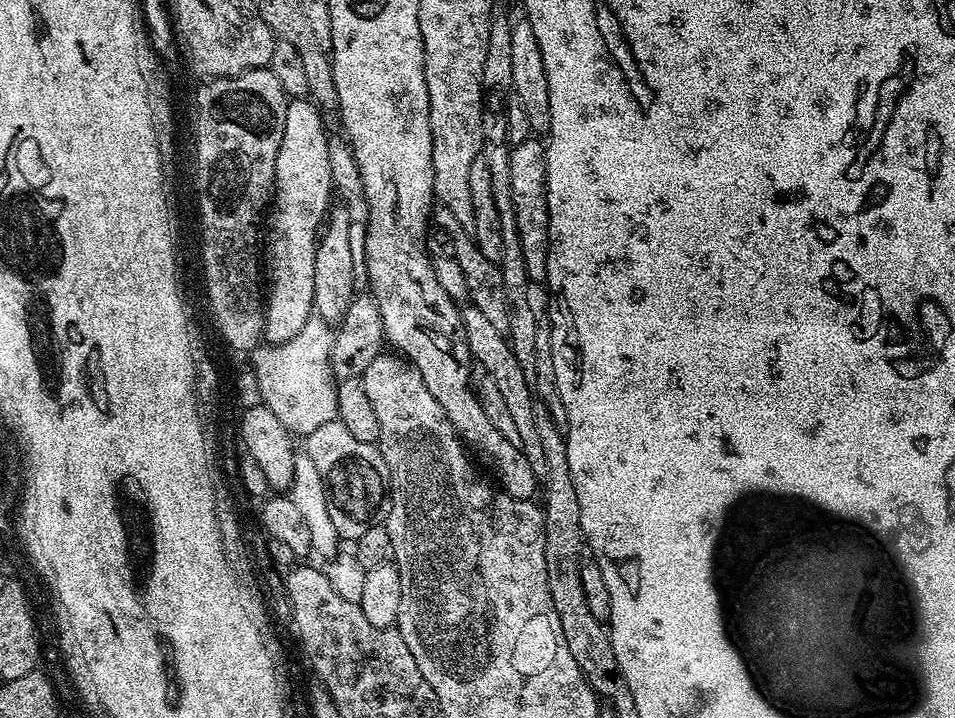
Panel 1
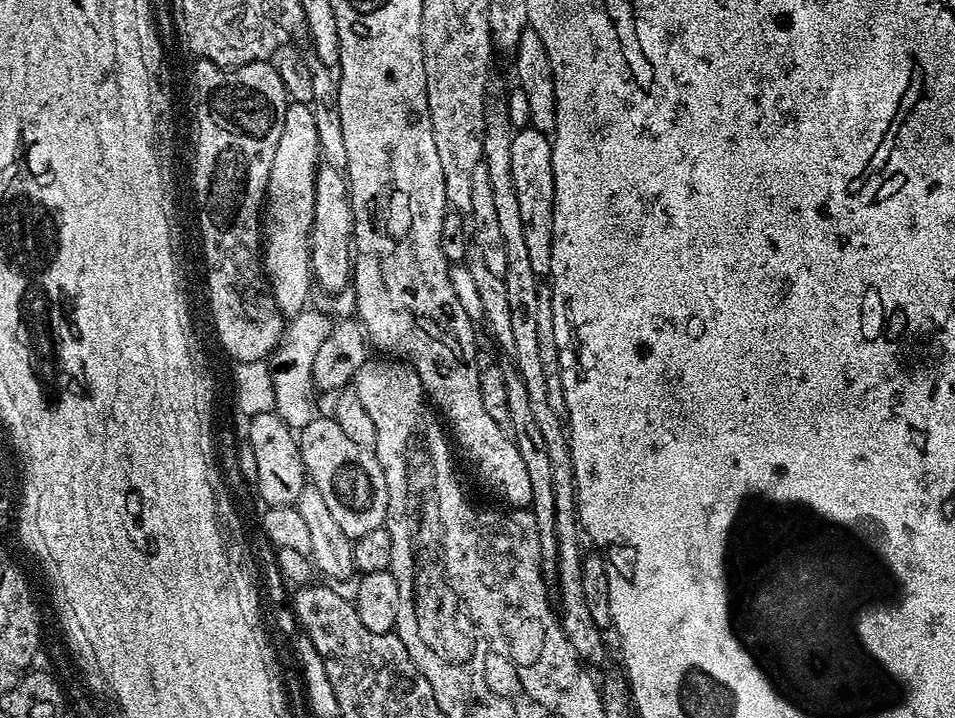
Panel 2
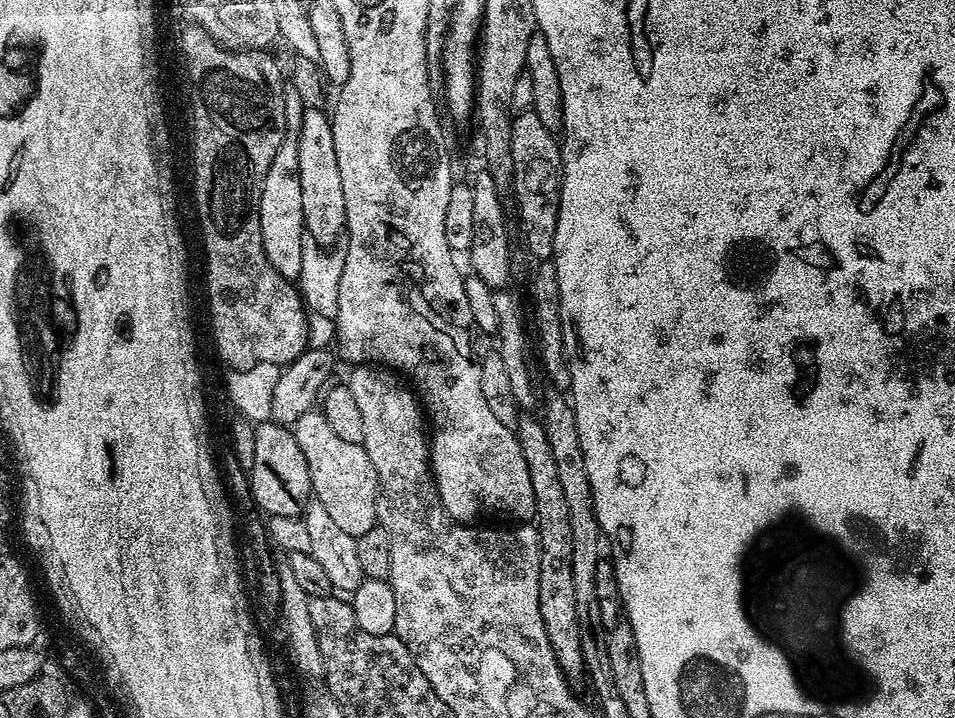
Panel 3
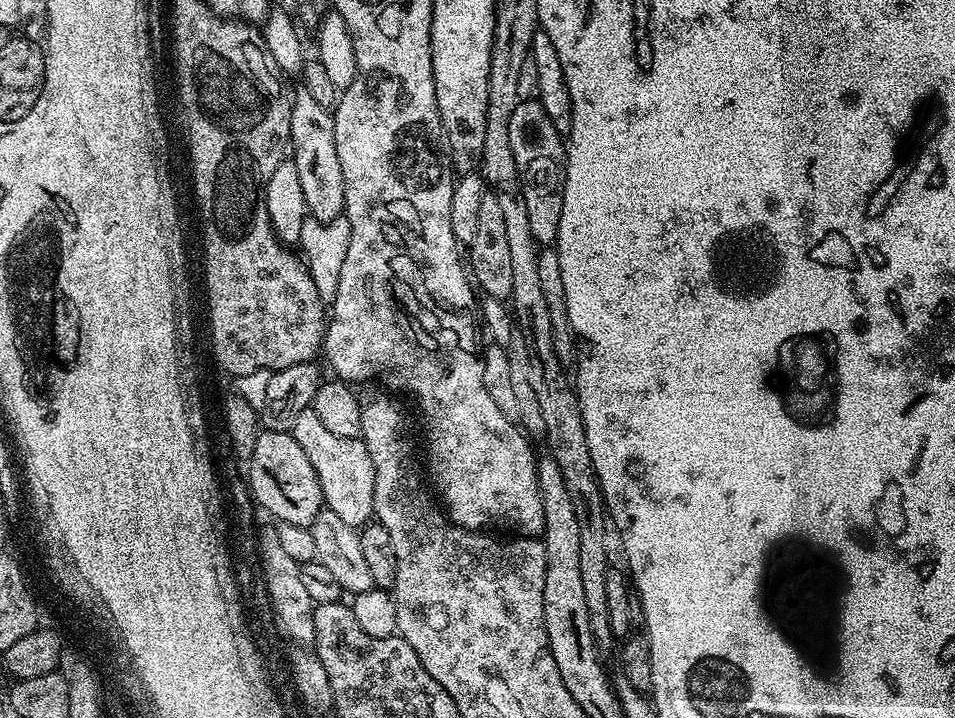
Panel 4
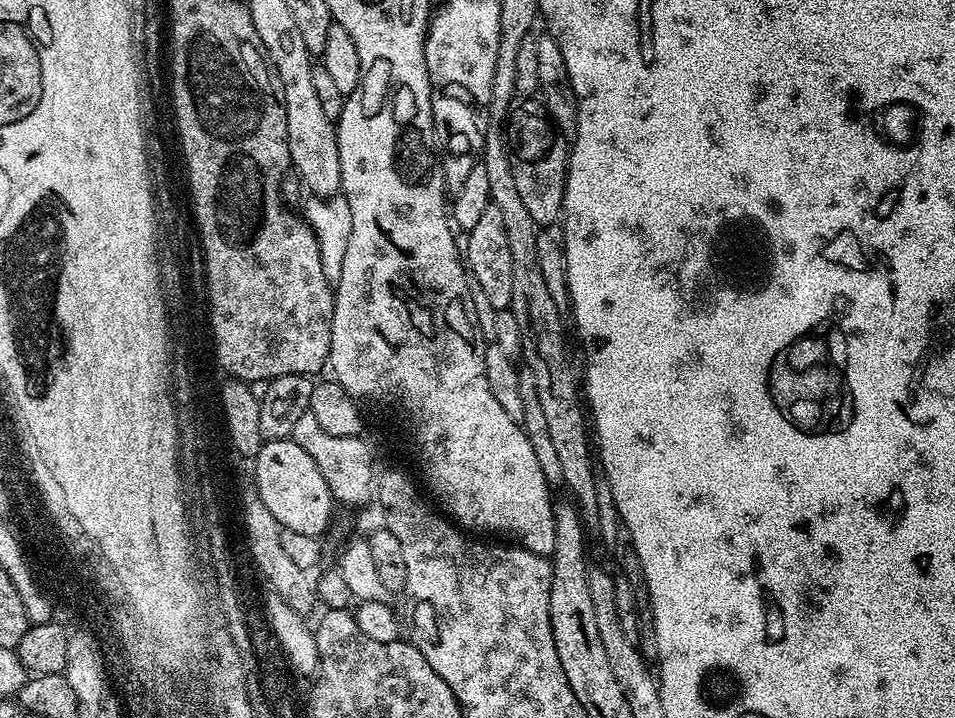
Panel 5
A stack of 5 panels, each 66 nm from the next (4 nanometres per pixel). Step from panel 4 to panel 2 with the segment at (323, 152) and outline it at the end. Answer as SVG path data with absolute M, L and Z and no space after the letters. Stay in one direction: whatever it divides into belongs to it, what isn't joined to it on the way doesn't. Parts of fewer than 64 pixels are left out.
M321 163L314 182L314 222L310 234L310 262L313 279L325 293L337 294L354 280L354 221L348 197L348 182L339 168Z

